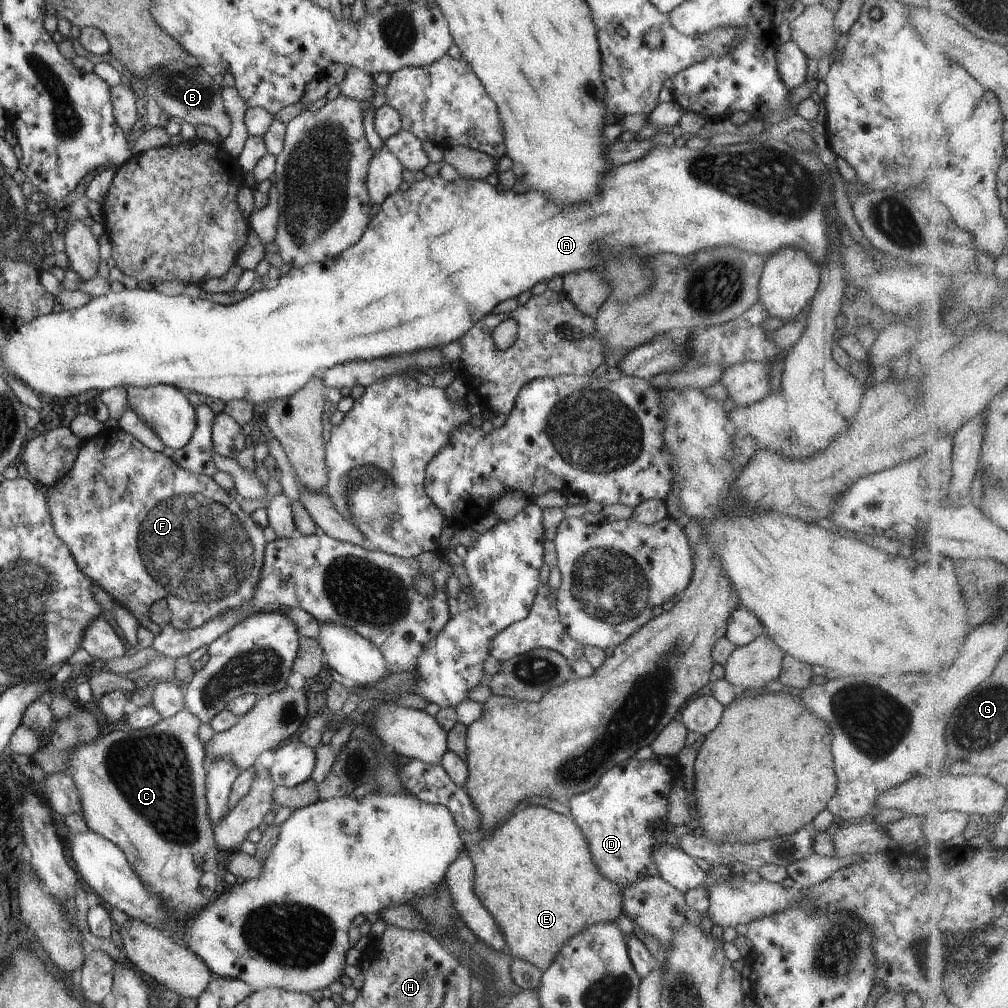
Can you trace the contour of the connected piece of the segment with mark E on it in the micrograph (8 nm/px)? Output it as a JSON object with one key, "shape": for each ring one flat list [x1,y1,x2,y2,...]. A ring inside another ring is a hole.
{"shape":[[543,805,527,806,527,808,519,810,519,812,515,812,511,816,509,815,501,826,495,826,475,848,471,848,467,852,473,866,472,892,482,907,494,919,494,922,498,924,498,928,501,930,506,943,507,953,511,957,516,956,533,964,541,972,549,967,549,964,551,964,553,958,559,953,564,943,568,942,576,933,579,933,583,928,589,927,594,923,611,923,622,913,620,888,597,871,591,857,591,852,589,851,588,840,584,836,584,832,573,823,569,815,562,816,551,810,547,810]]}

